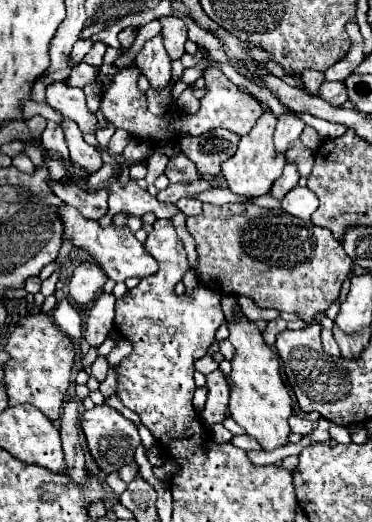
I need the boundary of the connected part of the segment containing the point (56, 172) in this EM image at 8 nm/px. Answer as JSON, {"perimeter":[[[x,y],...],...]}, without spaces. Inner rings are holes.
{"perimeter":[[[46,158],[48,160],[48,170],[50,170],[50,178],[58,178],[58,182],[64,178],[66,180],[66,176],[68,174],[64,174],[66,172],[66,168],[62,166],[62,162],[58,162],[58,160],[52,160],[52,158]]]}

